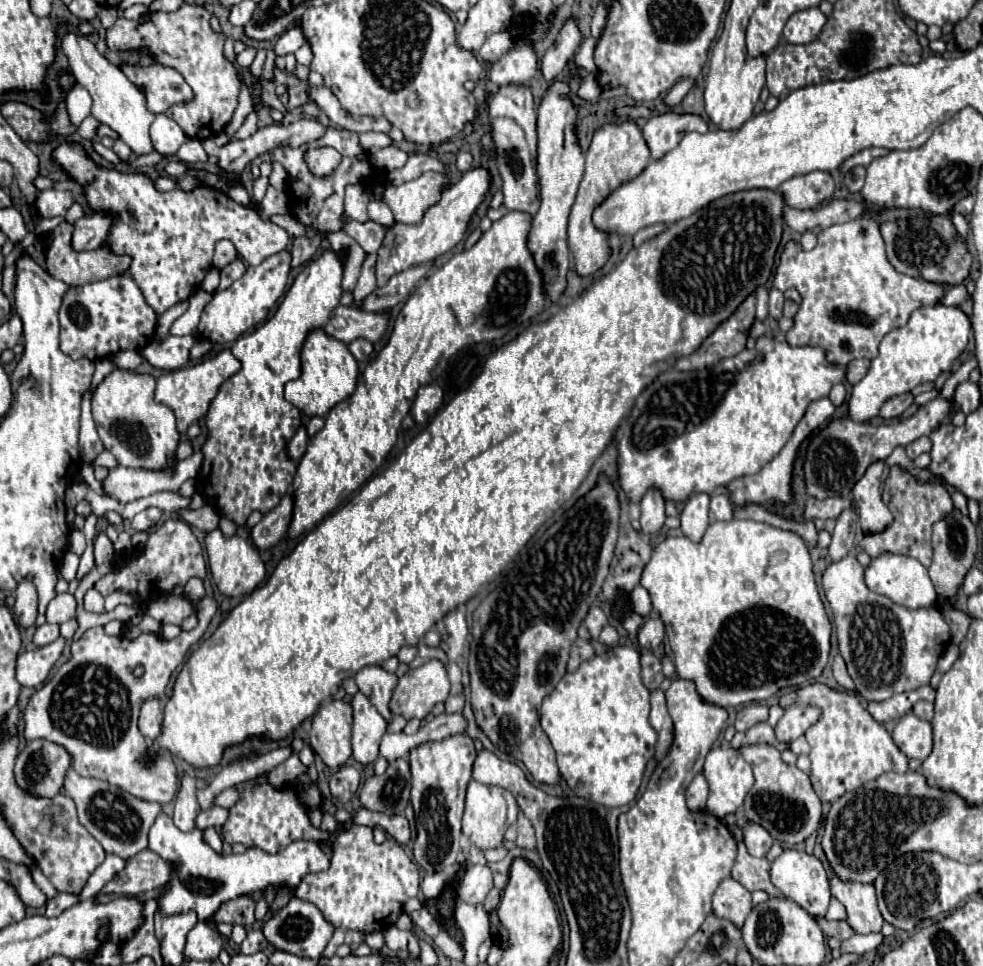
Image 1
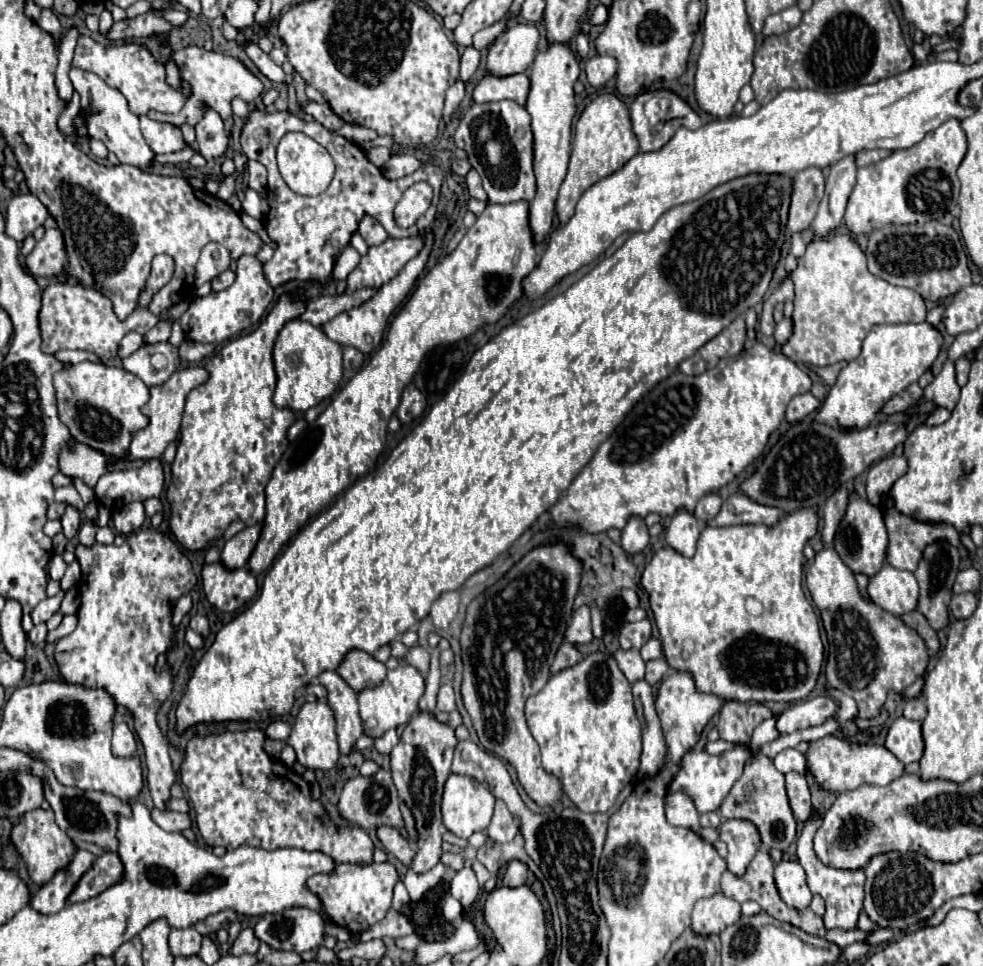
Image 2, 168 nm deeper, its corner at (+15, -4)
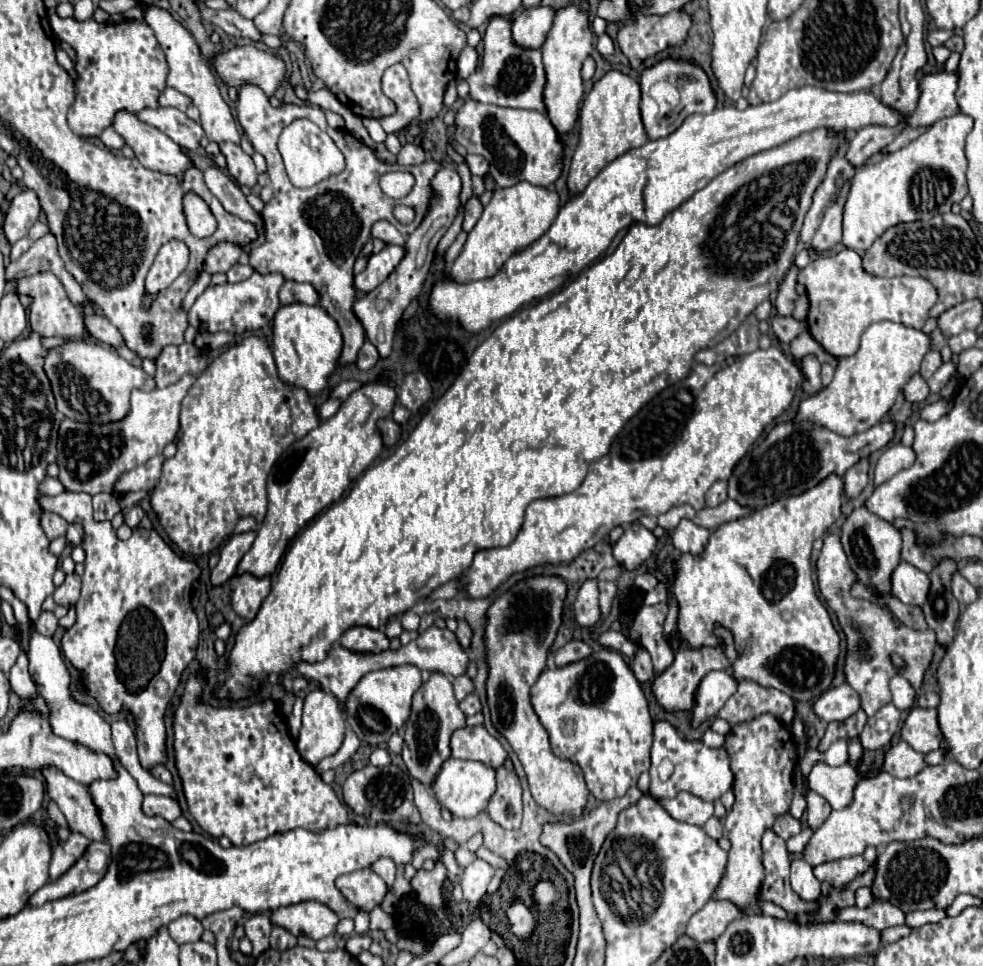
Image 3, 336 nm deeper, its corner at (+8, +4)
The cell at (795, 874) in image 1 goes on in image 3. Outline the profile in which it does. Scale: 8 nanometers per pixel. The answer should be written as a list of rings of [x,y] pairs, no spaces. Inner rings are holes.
[[[798,858],[792,862],[792,874],[790,874],[792,890],[802,898],[802,900],[818,900],[820,898],[820,882],[812,874],[812,866]]]

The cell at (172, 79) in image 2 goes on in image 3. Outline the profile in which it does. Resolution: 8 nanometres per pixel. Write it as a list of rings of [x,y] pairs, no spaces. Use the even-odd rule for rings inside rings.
[[[144,6],[144,22],[154,30],[164,54],[166,54],[166,60],[168,60],[168,66],[170,66],[170,74],[168,74],[168,86],[176,88],[178,92],[186,94],[188,98],[192,98],[194,106],[200,110],[200,124],[206,132],[206,138],[210,142],[216,142],[222,150],[222,154],[226,156],[226,162],[228,162],[228,174],[236,180],[236,184],[240,186],[248,186],[252,188],[256,184],[256,168],[254,168],[254,162],[252,158],[240,148],[240,134],[238,134],[238,128],[236,128],[236,122],[234,122],[234,116],[228,108],[228,104],[222,100],[220,96],[220,90],[216,86],[216,78],[208,66],[208,62],[204,60],[204,56],[200,54],[200,48],[196,44],[196,38],[192,36],[192,32],[188,28],[184,28],[178,20],[172,18],[170,12],[158,8],[158,6]]]

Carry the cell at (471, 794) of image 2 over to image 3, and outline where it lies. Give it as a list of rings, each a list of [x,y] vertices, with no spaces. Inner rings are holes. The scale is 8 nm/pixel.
[[[448,758],[442,766],[440,772],[436,776],[436,780],[432,782],[432,792],[436,796],[436,800],[440,802],[440,806],[448,808],[454,816],[462,816],[462,818],[470,818],[476,816],[478,812],[482,812],[492,794],[496,792],[496,778],[494,778],[494,768],[476,762],[476,760],[458,760],[458,758]]]

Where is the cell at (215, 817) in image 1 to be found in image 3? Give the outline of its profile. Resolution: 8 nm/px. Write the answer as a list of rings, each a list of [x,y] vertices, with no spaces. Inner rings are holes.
[[[148,794],[148,796],[144,796],[142,810],[144,810],[146,816],[162,816],[168,822],[172,822],[172,820],[176,820],[180,816],[180,806],[170,796]]]

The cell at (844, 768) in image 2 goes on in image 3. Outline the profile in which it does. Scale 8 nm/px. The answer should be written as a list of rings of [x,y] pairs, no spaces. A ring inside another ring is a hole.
[[[900,740],[896,746],[890,746],[886,752],[884,770],[896,778],[912,778],[926,766],[924,754],[912,750],[910,744]]]

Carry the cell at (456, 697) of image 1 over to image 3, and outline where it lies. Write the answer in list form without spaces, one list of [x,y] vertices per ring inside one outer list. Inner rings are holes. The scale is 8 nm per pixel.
[[[456,676],[456,678],[452,678],[452,684],[454,684],[454,692],[456,692],[458,700],[464,700],[468,694],[474,692],[474,684],[468,676]]]

